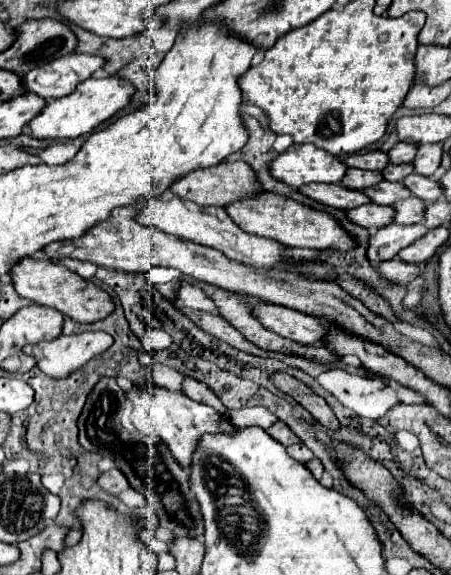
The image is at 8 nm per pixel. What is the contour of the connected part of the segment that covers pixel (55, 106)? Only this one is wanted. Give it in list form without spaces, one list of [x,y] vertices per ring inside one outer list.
[[[118,76],[88,78],[82,84],[78,84],[72,94],[48,102],[42,108],[42,112],[28,124],[30,136],[38,140],[48,140],[48,138],[72,140],[82,134],[88,134],[96,126],[100,126],[104,120],[112,118],[118,110],[122,110],[128,104],[128,98],[132,94],[134,94],[134,86],[124,78],[118,78]]]

